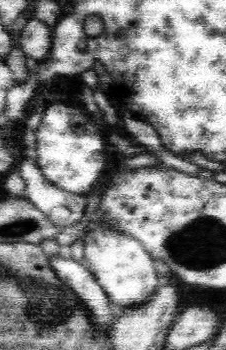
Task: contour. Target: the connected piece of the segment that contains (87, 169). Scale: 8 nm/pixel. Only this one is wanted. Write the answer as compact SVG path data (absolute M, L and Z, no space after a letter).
M57 102L44 111L36 130L36 149L32 153L45 179L73 194L89 194L99 184L105 170L105 143L101 130L89 116L71 104Z

